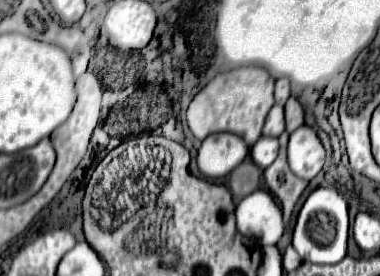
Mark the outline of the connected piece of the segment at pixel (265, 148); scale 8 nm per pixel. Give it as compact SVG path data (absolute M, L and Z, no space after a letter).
M260 137L260 139L252 145L250 155L252 155L252 161L254 161L258 167L266 169L268 165L272 165L272 161L274 161L276 155L278 155L278 139L274 139L274 137Z

